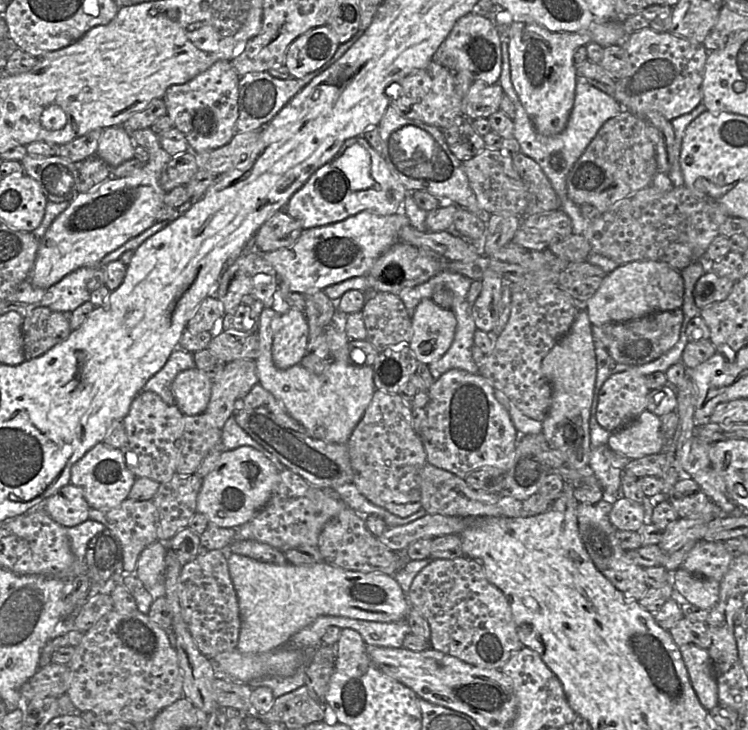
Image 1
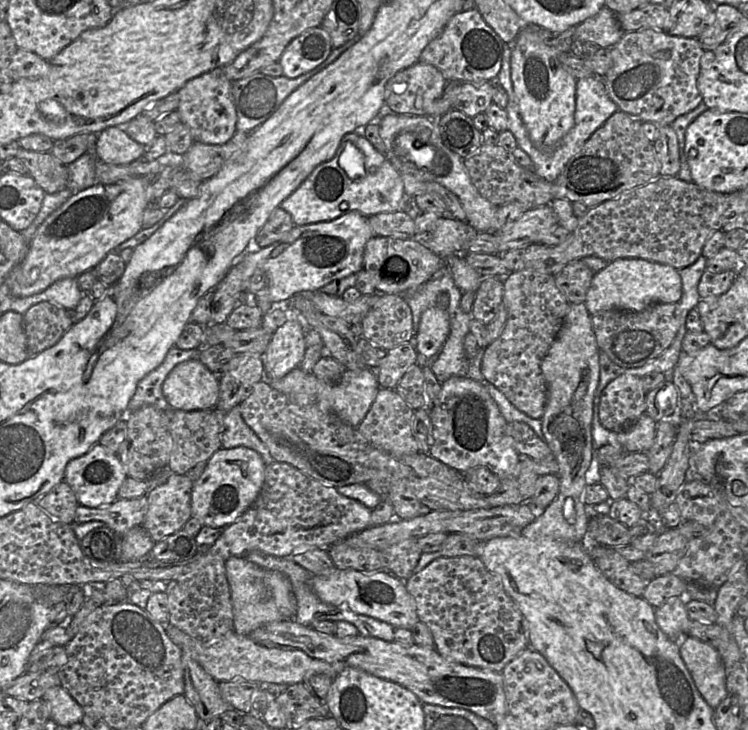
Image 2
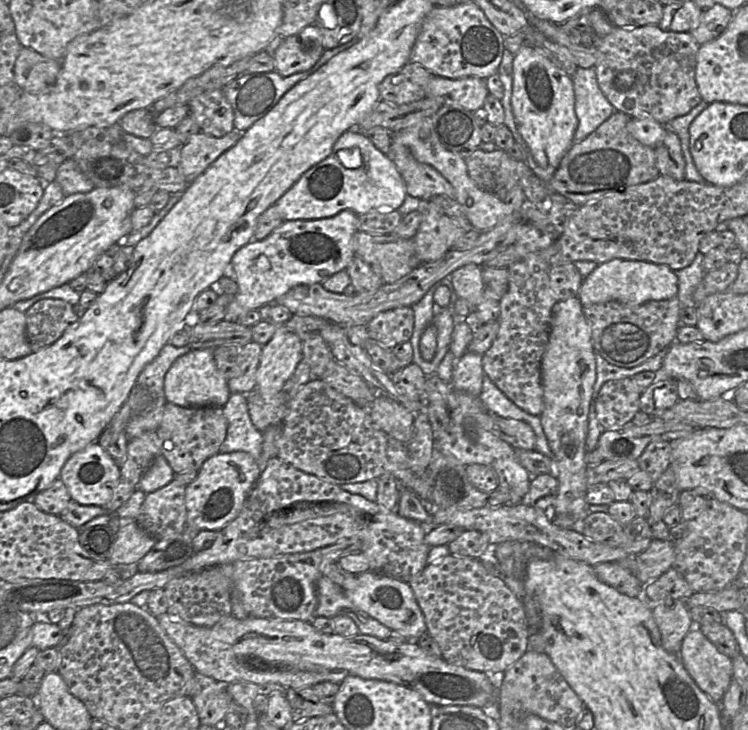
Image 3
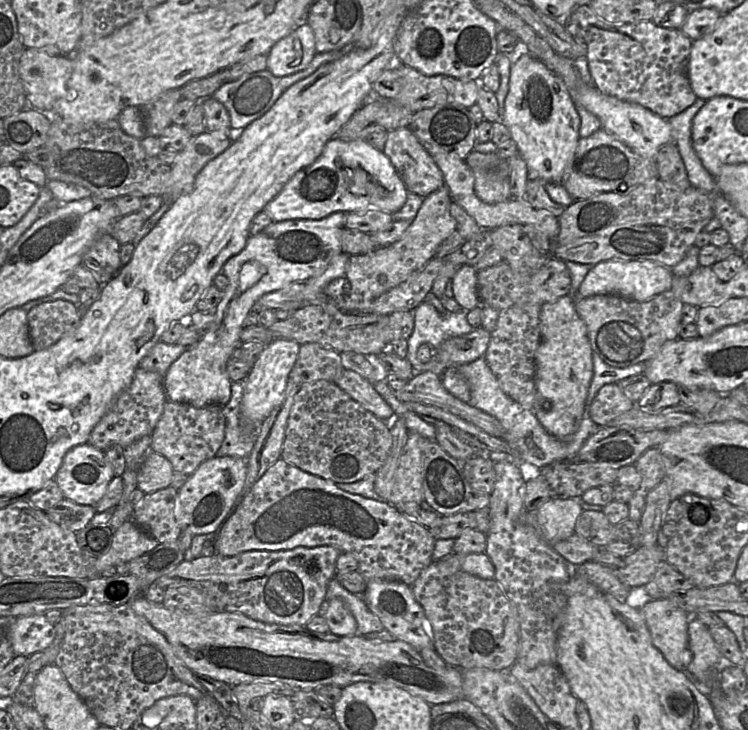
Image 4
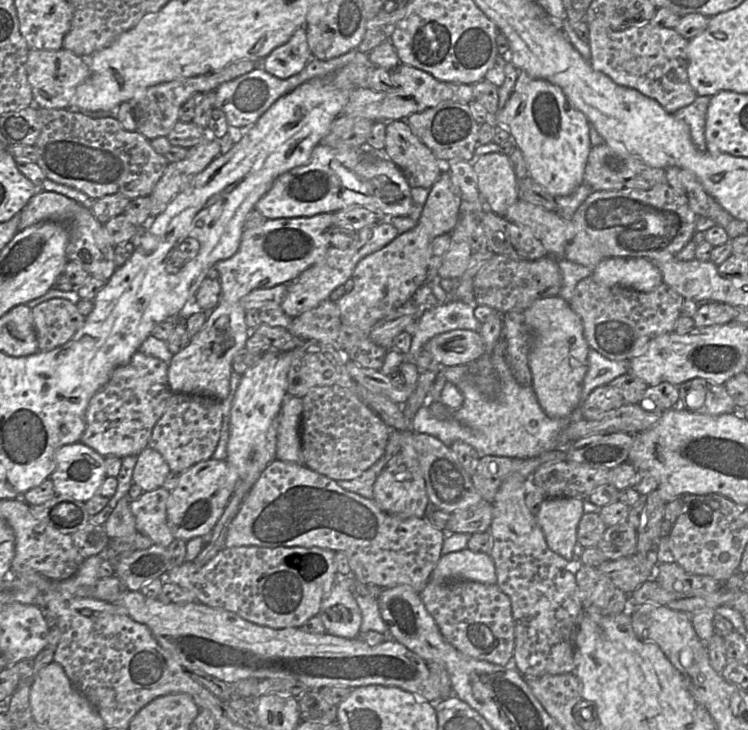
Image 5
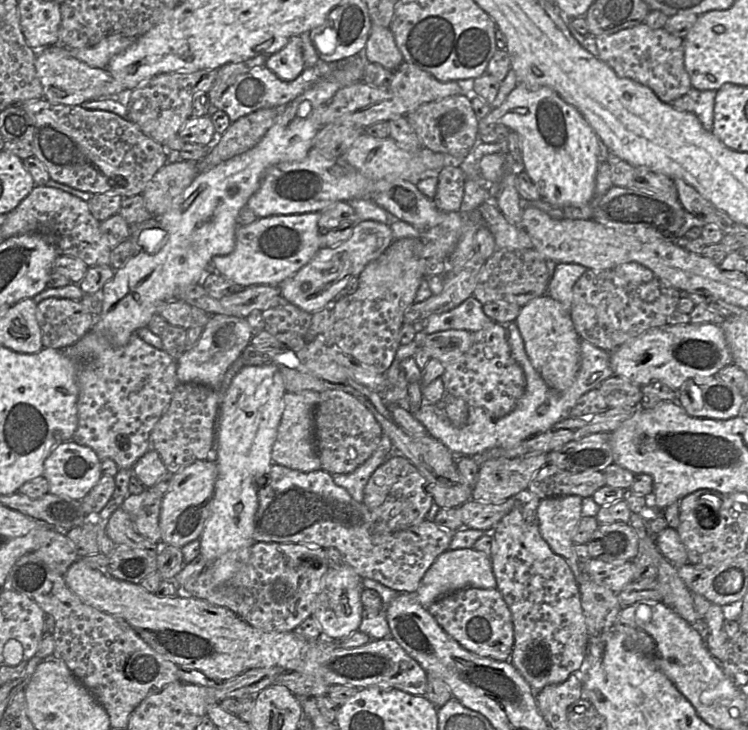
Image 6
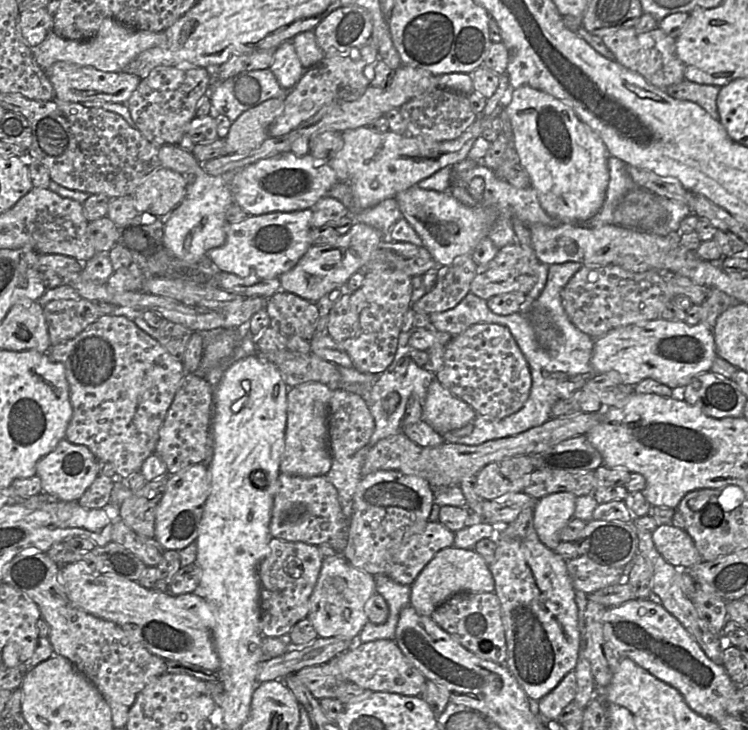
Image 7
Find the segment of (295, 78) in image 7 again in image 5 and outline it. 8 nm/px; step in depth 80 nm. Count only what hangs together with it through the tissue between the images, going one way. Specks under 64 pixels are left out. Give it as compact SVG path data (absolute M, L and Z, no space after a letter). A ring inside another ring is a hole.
M302 27L298 28L285 44L266 56L260 66L275 77L287 79L302 71L311 58L306 29Z

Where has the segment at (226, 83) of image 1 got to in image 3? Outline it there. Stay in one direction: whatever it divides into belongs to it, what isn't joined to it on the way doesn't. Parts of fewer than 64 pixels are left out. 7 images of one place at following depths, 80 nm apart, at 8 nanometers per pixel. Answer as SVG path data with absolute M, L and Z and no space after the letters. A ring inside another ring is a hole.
M222 89L195 96L189 101L188 107L200 132L219 138L234 130L233 109Z

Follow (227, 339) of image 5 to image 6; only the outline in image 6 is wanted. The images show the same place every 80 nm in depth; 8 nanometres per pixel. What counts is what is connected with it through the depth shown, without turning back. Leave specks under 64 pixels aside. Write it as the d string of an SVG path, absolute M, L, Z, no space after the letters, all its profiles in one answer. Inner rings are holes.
M320 212L272 215L238 226L234 250L228 255L214 256L211 267L243 288L279 285L305 266L322 247L318 235L319 217ZM224 314L211 315L195 346L186 350L177 360L176 374L179 383L198 383L218 389L228 368L250 344L252 336L246 318Z

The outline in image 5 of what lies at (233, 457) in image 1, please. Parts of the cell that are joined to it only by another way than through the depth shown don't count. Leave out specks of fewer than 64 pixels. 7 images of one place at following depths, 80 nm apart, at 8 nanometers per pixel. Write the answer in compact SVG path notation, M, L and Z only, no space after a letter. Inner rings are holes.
M208 459L200 461L179 474L178 485L170 492L166 503L167 523L174 539L189 541L195 537L208 537L233 495L239 482L238 473L226 460Z

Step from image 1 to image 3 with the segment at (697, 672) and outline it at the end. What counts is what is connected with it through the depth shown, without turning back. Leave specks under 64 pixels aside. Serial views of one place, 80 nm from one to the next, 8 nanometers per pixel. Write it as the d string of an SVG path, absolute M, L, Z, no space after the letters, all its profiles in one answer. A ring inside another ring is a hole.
M694 623L678 657L696 685L719 703L732 680L732 659L721 653Z

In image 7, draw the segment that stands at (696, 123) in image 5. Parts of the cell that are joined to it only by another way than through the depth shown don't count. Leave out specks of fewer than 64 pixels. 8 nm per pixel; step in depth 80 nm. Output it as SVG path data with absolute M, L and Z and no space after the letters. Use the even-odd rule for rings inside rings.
M684 79L678 84L667 87L664 91L674 99L698 104L712 118L719 120L716 100L720 88L719 86L697 84Z

